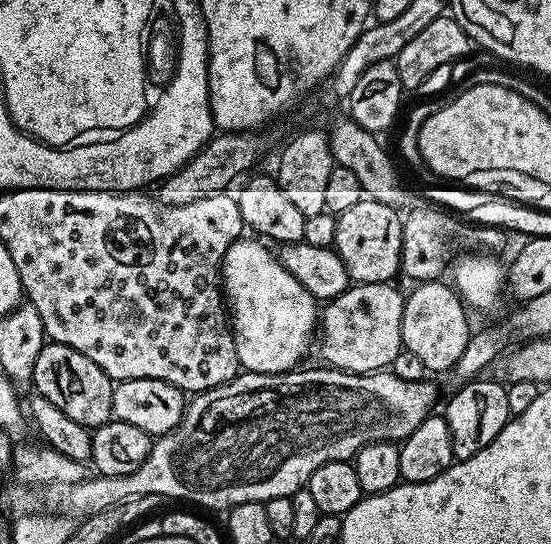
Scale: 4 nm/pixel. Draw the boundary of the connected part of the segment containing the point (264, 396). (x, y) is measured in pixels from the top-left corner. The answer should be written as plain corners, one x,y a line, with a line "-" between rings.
321,366
322,368
306,367
299,367
293,372
277,372
276,374
242,370
224,386
216,386
206,392
197,393
187,403
186,413
182,415
182,421
170,432
165,432
163,436
157,437
151,443
148,458
144,458
144,466
140,466
140,470
132,470
132,474
124,474
123,476
90,474
82,481
65,485
59,491
62,493
58,496
58,504
63,508
61,511
74,518
85,518
96,514
100,510
108,510
112,506
123,504
126,500
135,500
137,496
147,496
148,494
156,494
159,498
171,496
174,500
191,500
194,504
203,504
206,508
222,508
221,510
235,508
240,502
256,502
257,500
265,502
281,496
291,497
296,490
309,485
312,474
316,474
316,470
320,470
320,466
324,466
333,460
353,461
358,451
369,444
407,440
412,434
412,430
416,430
416,426
420,426
420,422
424,422
435,411
434,403
438,400
438,388
433,384
433,379
427,378
416,382
404,382
404,378
396,378
396,374
389,370
363,374
361,372
342,372
339,368
329,366

